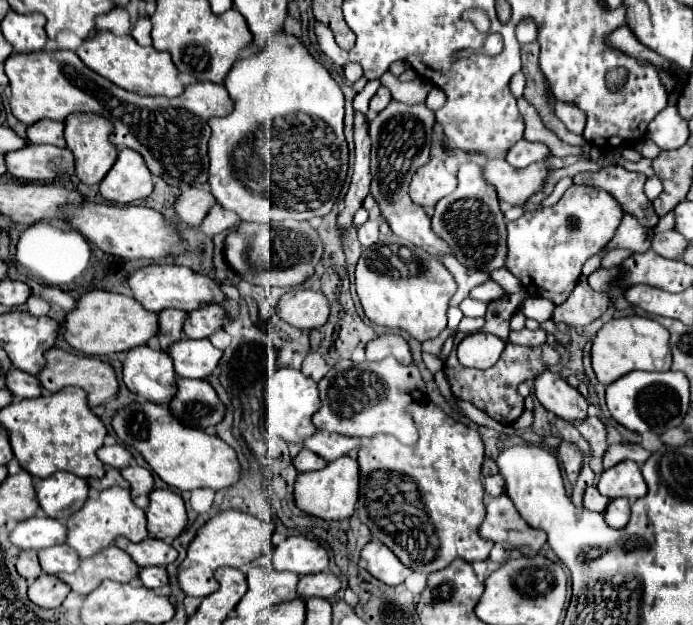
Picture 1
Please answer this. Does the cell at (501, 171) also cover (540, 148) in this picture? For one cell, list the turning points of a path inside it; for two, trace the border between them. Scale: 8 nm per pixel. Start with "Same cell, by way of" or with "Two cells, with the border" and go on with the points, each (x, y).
Two cells, with the border (505, 159), (510, 165), (512, 165), (512, 167), (517, 168), (528, 167), (528, 165), (531, 165), (532, 163), (537, 163), (542, 159), (549, 159)

